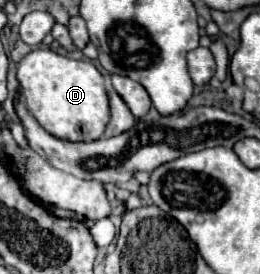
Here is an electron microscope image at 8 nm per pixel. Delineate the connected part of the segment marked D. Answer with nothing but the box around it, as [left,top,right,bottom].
[18,50,108,142]

